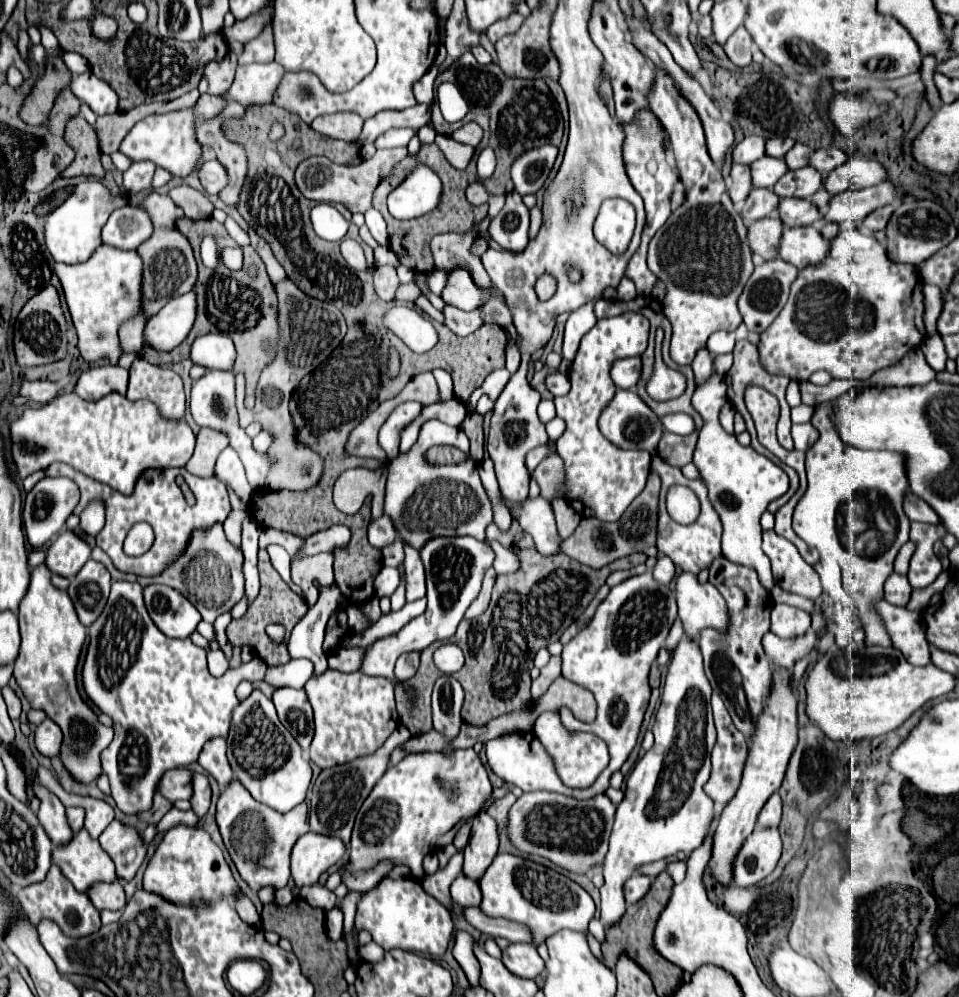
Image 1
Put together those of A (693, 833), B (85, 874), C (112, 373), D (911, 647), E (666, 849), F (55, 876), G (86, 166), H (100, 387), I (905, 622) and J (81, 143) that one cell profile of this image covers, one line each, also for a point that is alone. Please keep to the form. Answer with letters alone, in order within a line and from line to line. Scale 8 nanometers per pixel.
A E
B
C H
D I
F
G J

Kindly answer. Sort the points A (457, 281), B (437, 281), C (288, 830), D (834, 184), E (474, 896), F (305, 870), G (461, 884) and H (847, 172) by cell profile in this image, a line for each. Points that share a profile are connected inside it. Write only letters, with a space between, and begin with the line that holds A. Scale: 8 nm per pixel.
A
B
C
D H
E G
F

